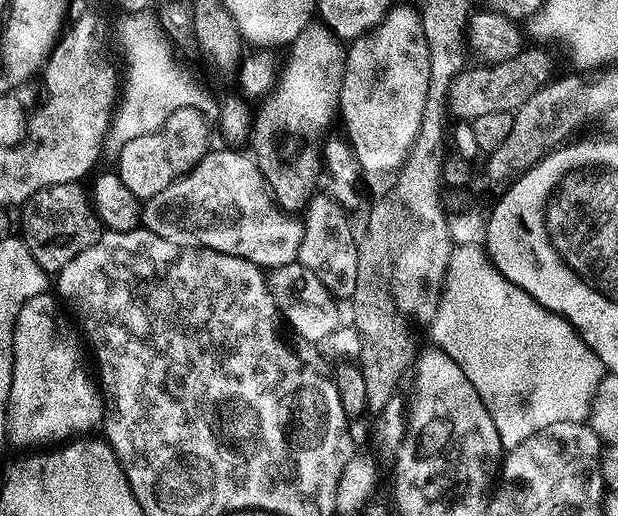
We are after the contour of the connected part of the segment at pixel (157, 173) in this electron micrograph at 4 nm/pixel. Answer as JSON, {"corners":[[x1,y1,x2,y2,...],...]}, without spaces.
{"corners":[[192,111,184,116,174,116,157,133,132,139,118,151,120,166,118,172,122,183,130,187,135,197,147,199,166,191,172,181,189,173,191,169,209,152,208,125,199,112]]}

